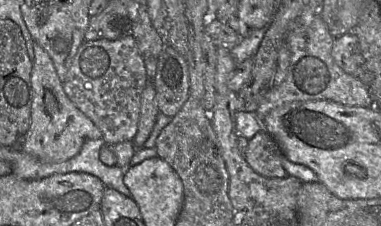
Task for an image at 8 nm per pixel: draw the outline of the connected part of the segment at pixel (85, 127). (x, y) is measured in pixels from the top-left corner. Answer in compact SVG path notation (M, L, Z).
M35 41L33 49L31 125L19 150L45 163L64 162L75 157L86 141L102 138L102 132L67 97L49 54Z

